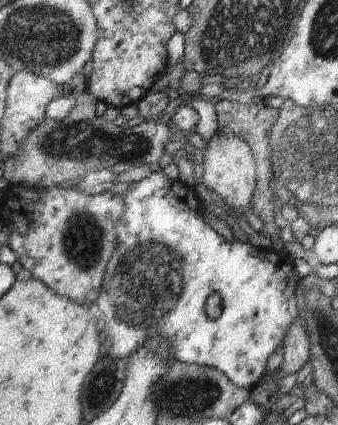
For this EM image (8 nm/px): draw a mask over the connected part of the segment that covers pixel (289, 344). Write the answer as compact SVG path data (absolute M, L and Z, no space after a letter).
M303 321L294 323L285 334L281 347L284 348L280 376L298 372L309 360L309 342L307 332L304 330Z

